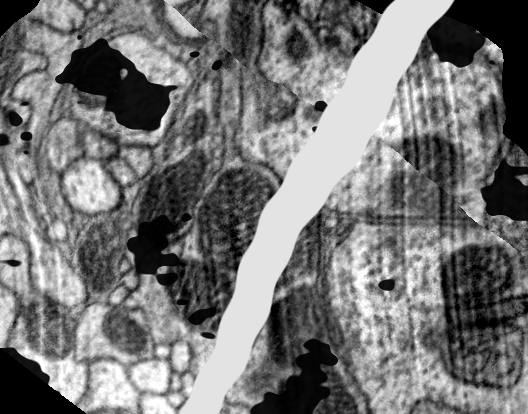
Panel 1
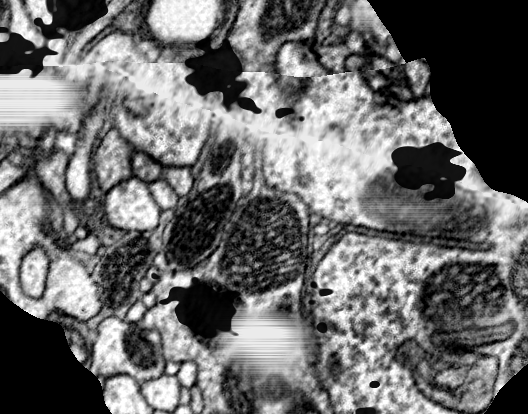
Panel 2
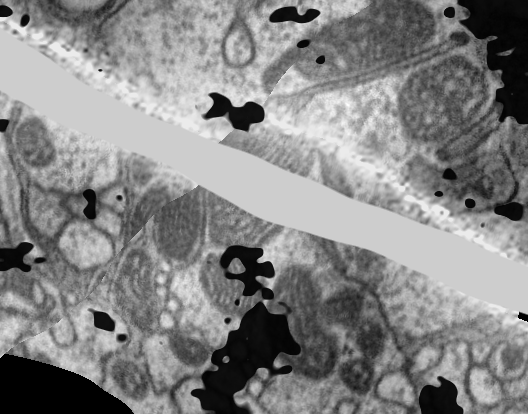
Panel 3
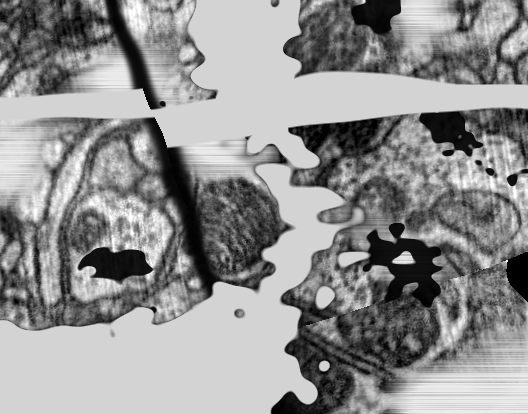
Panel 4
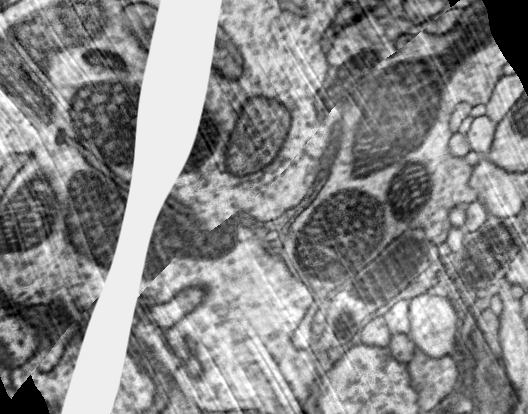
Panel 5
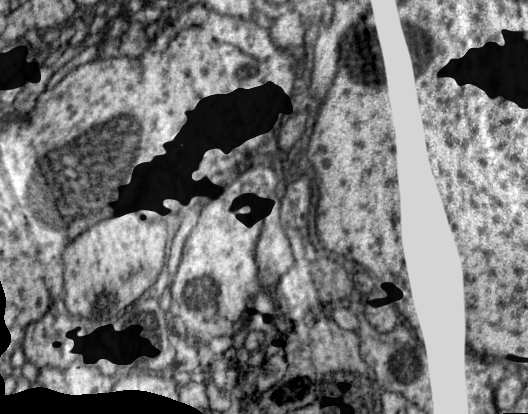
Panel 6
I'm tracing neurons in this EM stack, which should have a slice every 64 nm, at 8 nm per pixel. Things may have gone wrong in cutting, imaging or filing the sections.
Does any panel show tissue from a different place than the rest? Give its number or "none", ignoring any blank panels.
6

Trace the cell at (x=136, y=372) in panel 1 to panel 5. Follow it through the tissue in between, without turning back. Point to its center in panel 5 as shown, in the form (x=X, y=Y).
(x=479, y=138)

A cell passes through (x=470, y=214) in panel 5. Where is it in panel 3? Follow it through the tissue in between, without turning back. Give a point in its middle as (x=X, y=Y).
(x=167, y=323)

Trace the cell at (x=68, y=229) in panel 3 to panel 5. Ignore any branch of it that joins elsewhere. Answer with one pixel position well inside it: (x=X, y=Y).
(x=432, y=320)

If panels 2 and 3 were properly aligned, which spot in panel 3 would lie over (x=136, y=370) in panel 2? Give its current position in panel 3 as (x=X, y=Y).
(x=192, y=367)

